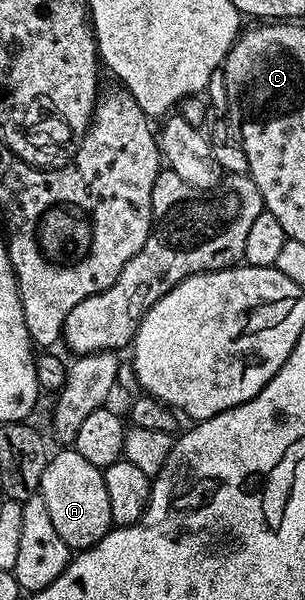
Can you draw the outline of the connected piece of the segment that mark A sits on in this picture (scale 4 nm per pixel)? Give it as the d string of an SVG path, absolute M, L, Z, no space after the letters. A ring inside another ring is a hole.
M72 447L58 448L58 453L48 458L43 471L39 496L47 503L47 515L51 515L51 524L59 531L59 539L67 543L70 550L90 549L103 535L114 528L111 519L111 502L107 496L107 487L103 484L105 474L95 463L87 463Z

